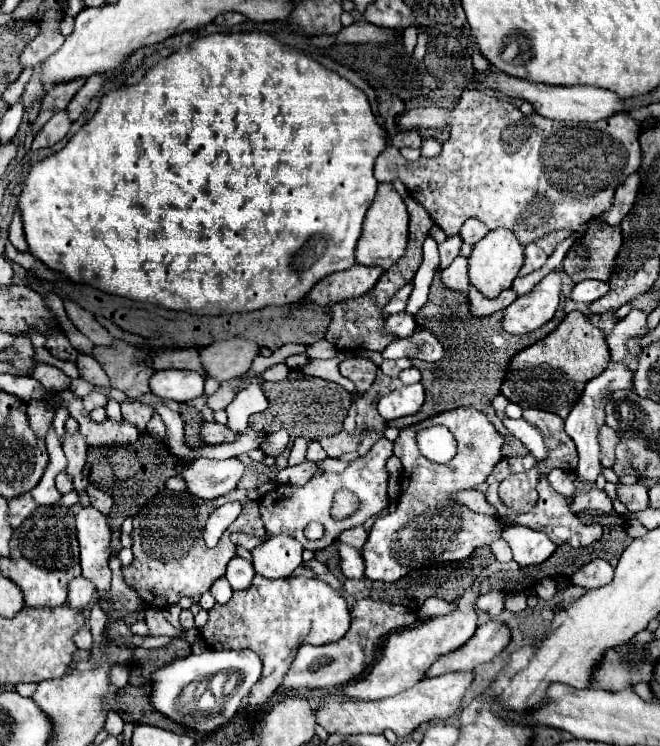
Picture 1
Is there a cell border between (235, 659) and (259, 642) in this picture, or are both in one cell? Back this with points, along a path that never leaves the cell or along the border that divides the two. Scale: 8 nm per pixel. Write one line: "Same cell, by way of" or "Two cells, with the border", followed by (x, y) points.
Two cells, with the border (210, 648), (216, 650), (250, 649), (256, 652), (262, 659), (263, 672), (261, 678), (251, 689), (245, 704)

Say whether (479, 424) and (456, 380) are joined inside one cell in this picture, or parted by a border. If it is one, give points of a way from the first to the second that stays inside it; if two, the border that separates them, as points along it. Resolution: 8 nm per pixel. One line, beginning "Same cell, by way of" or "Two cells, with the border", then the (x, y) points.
Two cells, with the border (430, 416), (462, 406), (480, 409), (490, 419), (490, 422), (494, 424), (496, 430), (507, 438), (506, 445), (503, 447), (503, 455), (505, 455)

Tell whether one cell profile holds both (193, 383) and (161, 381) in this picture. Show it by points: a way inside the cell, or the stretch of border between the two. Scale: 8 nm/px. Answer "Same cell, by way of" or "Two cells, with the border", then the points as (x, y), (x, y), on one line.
Same cell, by way of (177, 385)

